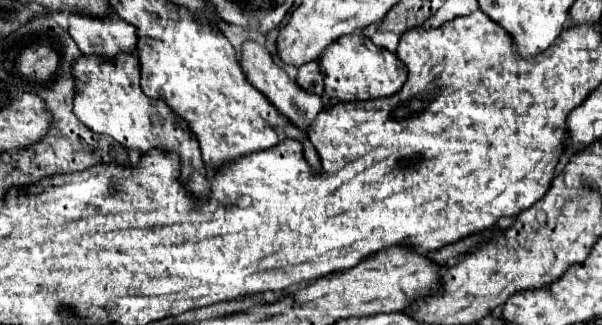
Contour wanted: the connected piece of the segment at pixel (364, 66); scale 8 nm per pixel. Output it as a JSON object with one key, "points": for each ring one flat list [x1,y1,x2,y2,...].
{"points":[[360,33,340,37,332,45,328,45,322,57,318,59,318,67,324,73,326,95,338,101,368,101,390,97,400,91,408,77,408,69,402,61,398,61,396,53,376,47,368,37]]}

